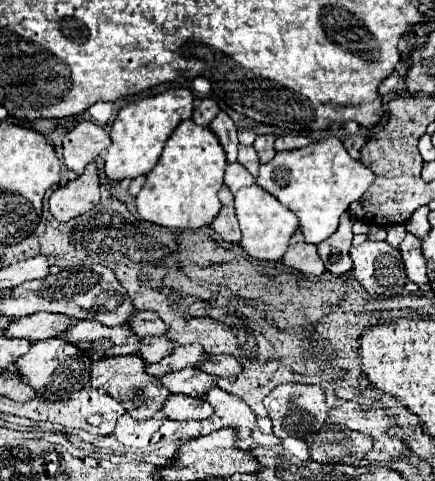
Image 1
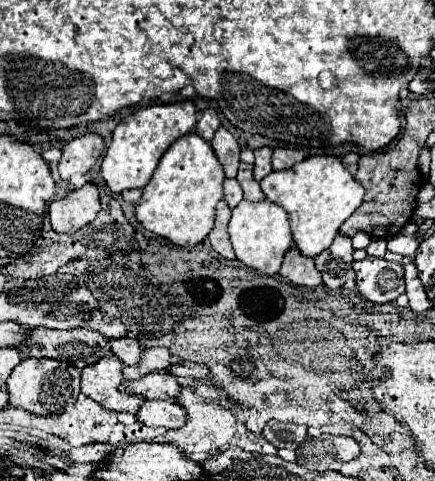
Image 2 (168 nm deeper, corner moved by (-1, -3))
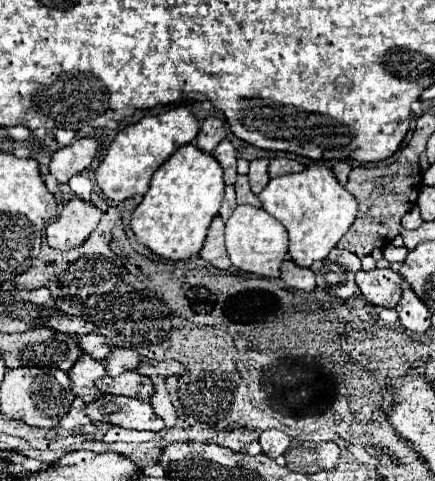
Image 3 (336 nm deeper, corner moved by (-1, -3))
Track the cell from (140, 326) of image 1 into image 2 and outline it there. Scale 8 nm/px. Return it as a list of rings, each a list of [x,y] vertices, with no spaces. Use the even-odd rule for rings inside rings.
[[[94,311],[94,319],[92,321],[86,321],[86,325],[94,331],[100,331],[104,337],[110,337],[110,339],[118,339],[118,337],[126,337],[126,327],[120,319],[114,319],[114,317],[108,317],[106,313],[98,313]]]

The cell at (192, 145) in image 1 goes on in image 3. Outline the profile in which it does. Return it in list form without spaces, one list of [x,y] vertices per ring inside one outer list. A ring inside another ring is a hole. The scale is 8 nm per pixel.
[[[182,145],[152,177],[150,189],[144,195],[142,203],[132,213],[132,231],[136,239],[148,247],[154,255],[180,261],[190,259],[200,253],[206,231],[212,219],[218,215],[220,203],[224,199],[224,181],[220,163],[202,153],[198,147]]]

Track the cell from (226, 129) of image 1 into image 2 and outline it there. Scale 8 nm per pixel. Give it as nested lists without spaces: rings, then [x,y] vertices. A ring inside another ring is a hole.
[[[220,127],[212,141],[210,141],[216,157],[220,159],[226,177],[236,177],[238,171],[238,163],[240,163],[240,147],[236,143],[236,139],[232,137],[232,133],[226,127]]]

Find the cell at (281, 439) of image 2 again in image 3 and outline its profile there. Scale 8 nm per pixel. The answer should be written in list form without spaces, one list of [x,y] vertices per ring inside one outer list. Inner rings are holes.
[[[278,429],[264,431],[258,441],[262,445],[262,453],[268,455],[268,457],[272,457],[272,459],[276,459],[278,455],[282,455],[288,449],[288,445],[290,445],[290,437],[286,433],[278,431]]]

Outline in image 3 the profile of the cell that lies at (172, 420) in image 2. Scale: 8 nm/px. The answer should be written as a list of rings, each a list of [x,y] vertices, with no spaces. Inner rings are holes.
[[[102,395],[98,401],[92,401],[84,407],[84,413],[92,421],[112,423],[124,429],[140,429],[140,431],[160,431],[164,429],[164,421],[154,413],[150,403],[132,399],[132,397],[116,397]]]

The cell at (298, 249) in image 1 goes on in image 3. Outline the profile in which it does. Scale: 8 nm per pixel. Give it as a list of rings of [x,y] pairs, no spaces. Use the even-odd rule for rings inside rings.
[[[294,261],[282,263],[280,279],[288,285],[288,289],[298,289],[298,291],[314,291],[316,289],[314,273],[310,269],[298,267]]]

